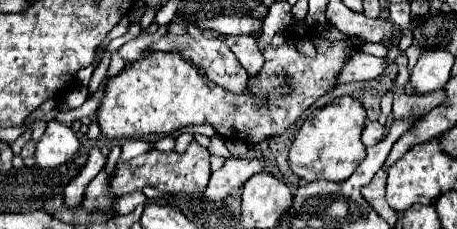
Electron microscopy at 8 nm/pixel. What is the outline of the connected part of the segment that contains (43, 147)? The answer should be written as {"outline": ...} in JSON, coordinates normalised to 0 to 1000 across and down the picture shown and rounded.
{"outline":[[[109,528],[101,581],[79,633],[74,694],[88,729],[127,729],[131,712],[149,703],[171,659],[171,642],[175,616],[153,555],[127,528]]]}

